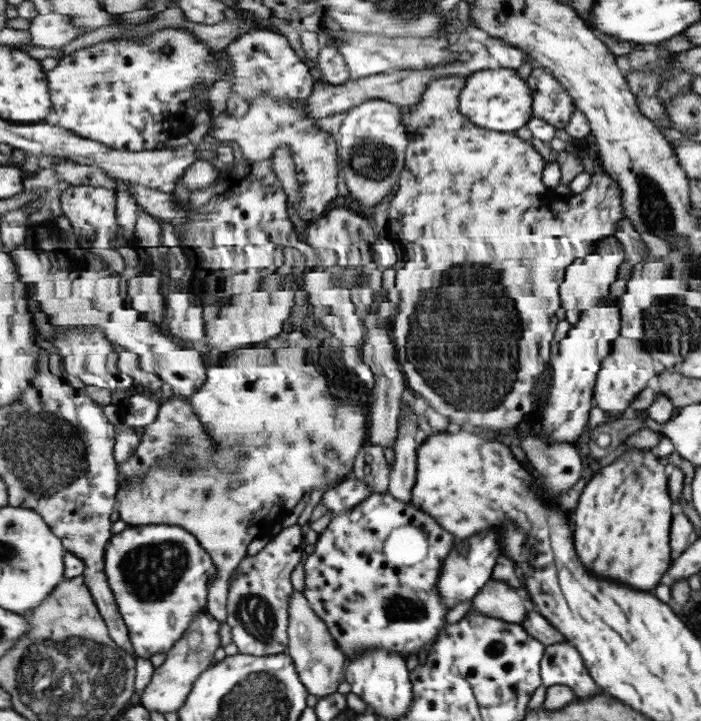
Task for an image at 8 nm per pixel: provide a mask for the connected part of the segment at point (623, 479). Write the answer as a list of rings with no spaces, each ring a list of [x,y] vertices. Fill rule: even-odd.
[[[625,447],[616,460],[603,467],[595,478],[591,478],[579,497],[573,522],[573,534],[577,532],[577,552],[581,552],[581,560],[589,564],[589,570],[597,576],[609,576],[611,580],[633,584],[633,588],[653,590],[659,582],[659,576],[669,568],[667,536],[671,520],[671,500],[667,494],[669,488],[668,482],[665,482],[663,466],[649,450],[637,450],[637,447]]]

